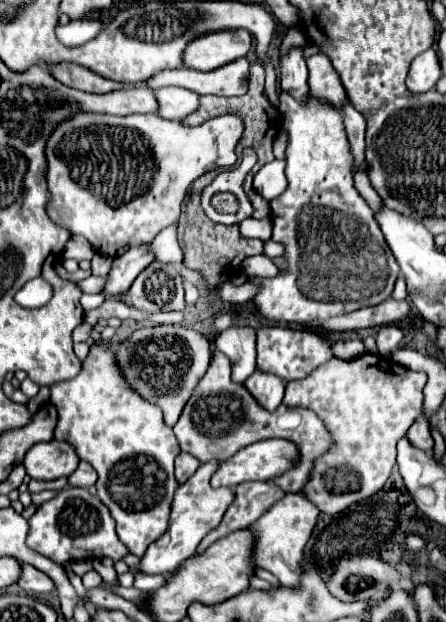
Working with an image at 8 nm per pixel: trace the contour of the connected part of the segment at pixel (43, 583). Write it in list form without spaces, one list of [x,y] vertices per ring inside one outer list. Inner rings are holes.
[[[23,563],[23,575],[19,577],[17,585],[25,593],[51,593],[51,591],[57,591],[55,583],[45,573],[41,573],[35,567],[25,565],[25,563]]]

